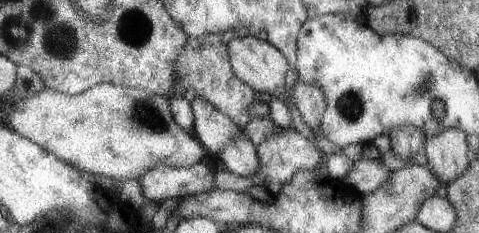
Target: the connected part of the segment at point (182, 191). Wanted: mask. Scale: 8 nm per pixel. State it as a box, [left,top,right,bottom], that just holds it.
[139,161,215,202]

